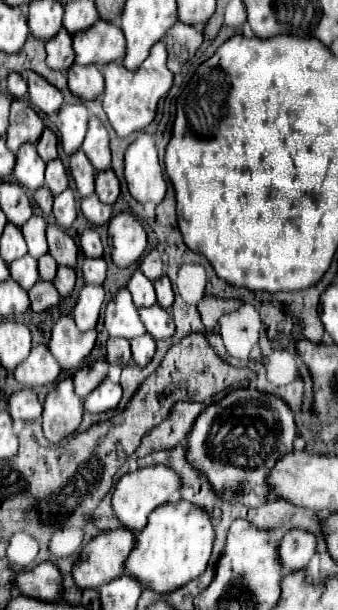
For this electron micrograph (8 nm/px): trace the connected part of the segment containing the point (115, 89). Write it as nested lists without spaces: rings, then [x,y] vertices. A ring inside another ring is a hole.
[[[160,40],[154,44],[150,56],[142,62],[142,66],[134,72],[124,68],[122,62],[110,62],[104,66],[102,72],[106,78],[106,88],[104,88],[102,104],[112,128],[120,138],[132,134],[134,130],[146,128],[154,120],[158,100],[172,88],[172,80],[174,80],[174,74],[166,68],[166,60],[168,60],[166,44],[164,40]]]

